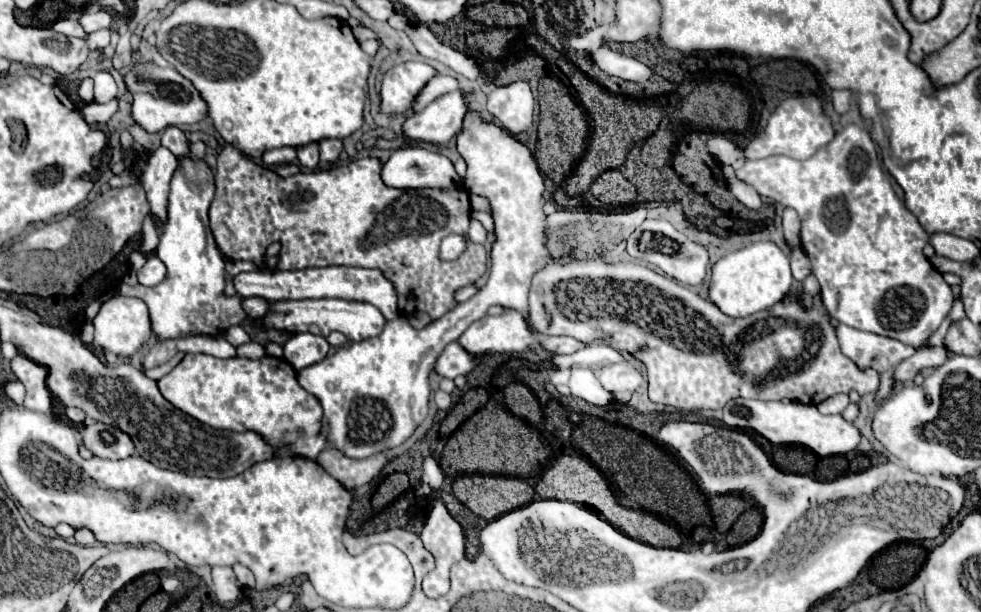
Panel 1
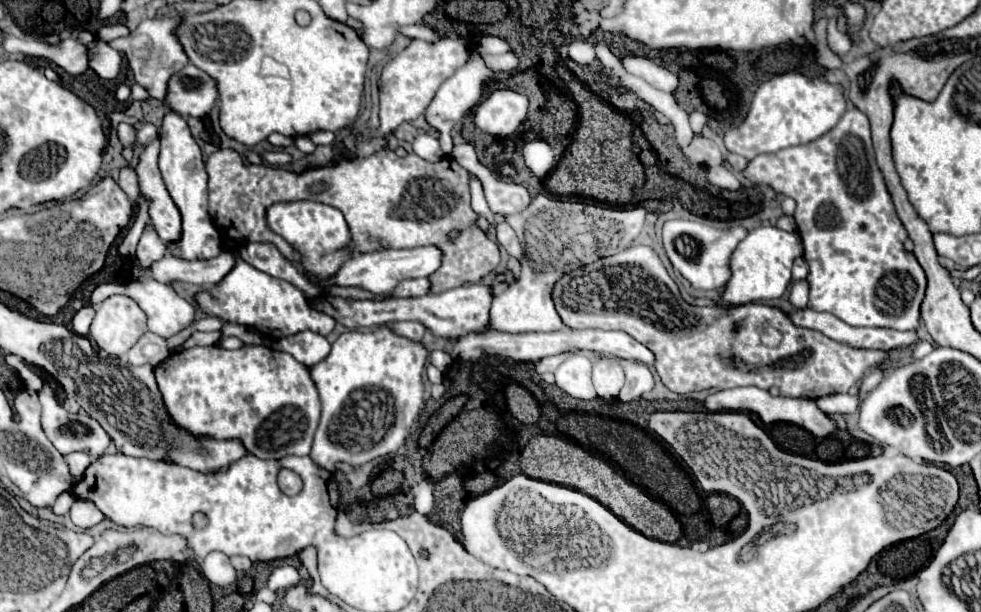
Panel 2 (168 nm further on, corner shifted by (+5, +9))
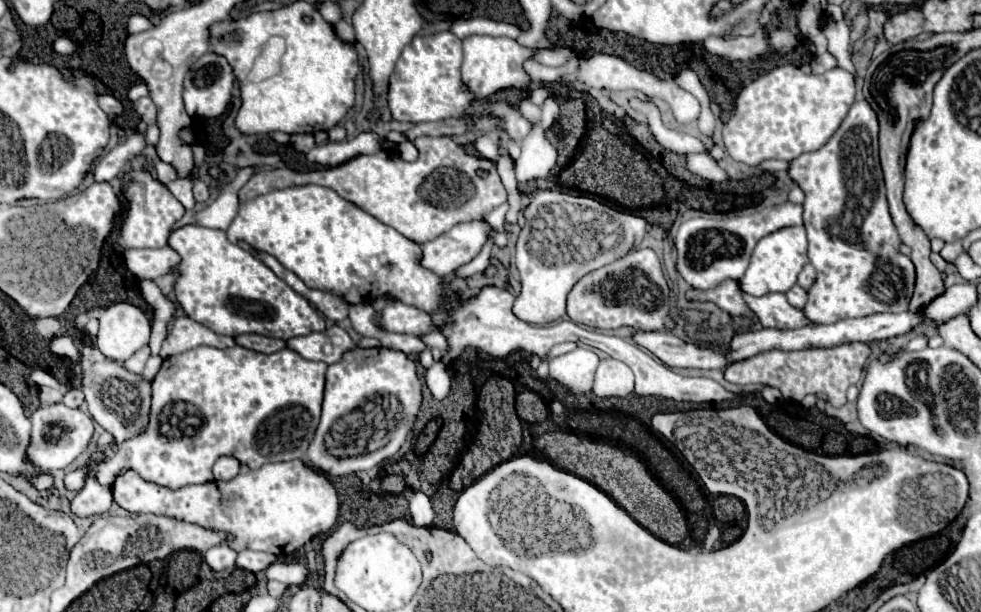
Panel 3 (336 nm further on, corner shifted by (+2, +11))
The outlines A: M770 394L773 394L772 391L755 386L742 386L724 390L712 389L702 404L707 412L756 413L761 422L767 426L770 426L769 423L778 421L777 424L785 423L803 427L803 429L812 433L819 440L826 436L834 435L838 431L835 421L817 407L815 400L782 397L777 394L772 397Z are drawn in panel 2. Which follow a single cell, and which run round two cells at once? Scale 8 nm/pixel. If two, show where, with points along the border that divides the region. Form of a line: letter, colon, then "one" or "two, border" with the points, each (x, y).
A: one

